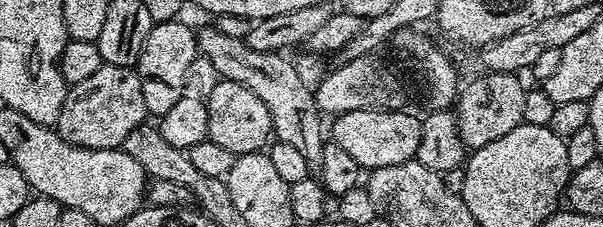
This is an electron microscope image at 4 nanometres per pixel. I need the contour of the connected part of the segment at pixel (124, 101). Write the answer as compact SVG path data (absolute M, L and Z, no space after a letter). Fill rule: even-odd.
M104 64L87 81L72 84L66 90L65 100L55 124L55 130L65 140L79 147L91 149L117 149L124 144L127 133L135 129L140 123L146 122L147 112L143 105L143 88L139 86L139 77L133 67L120 67L119 65Z

